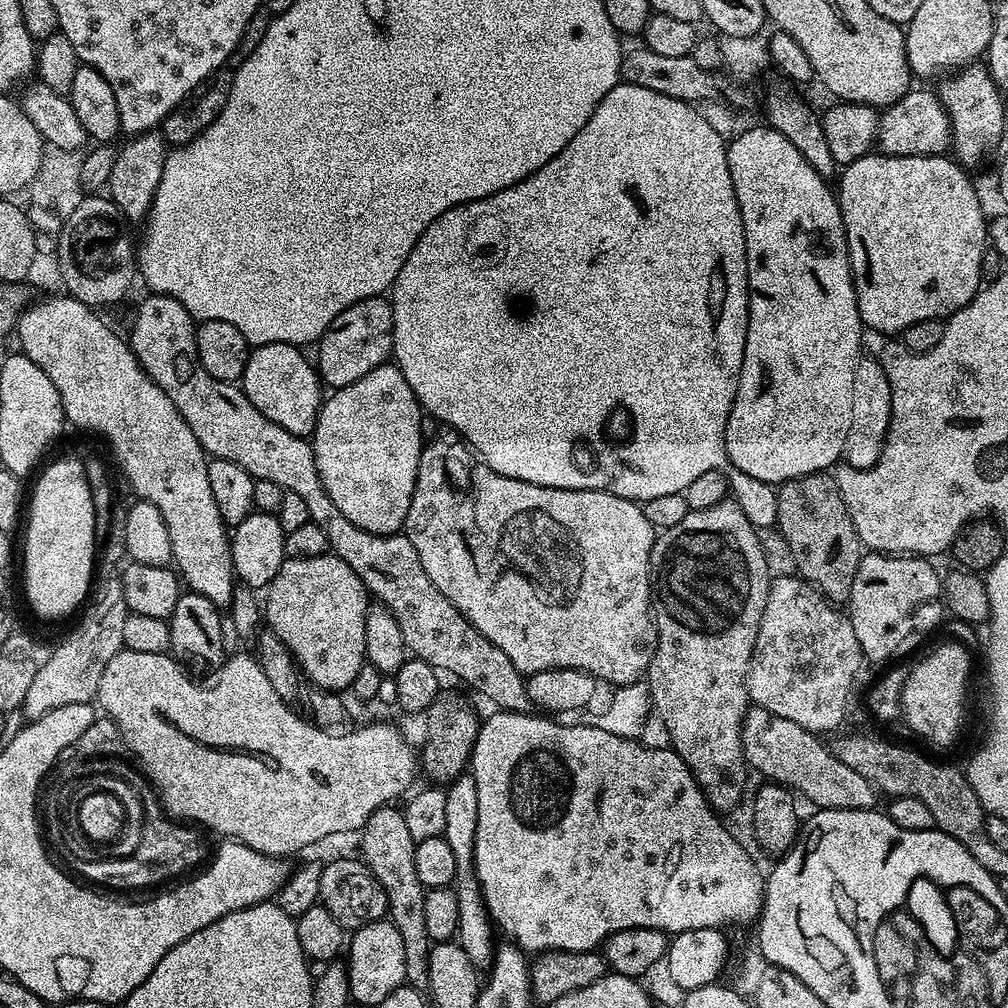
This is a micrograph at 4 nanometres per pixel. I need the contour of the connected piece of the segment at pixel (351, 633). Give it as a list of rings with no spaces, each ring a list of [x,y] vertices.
[[[331,554],[318,558],[301,560],[285,559],[278,574],[268,583],[266,595],[262,600],[262,616],[267,627],[281,639],[292,654],[299,671],[313,680],[317,689],[333,694],[339,688],[351,689],[354,674],[366,662],[364,643],[366,642],[366,614],[370,607],[370,593],[364,587],[362,578]]]

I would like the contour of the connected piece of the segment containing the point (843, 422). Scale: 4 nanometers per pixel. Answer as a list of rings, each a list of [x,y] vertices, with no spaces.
[[[748,126],[739,135],[731,137],[728,144],[728,165],[730,166],[730,178],[734,182],[734,194],[738,198],[738,206],[742,214],[742,226],[746,238],[748,333],[738,382],[738,394],[734,398],[734,406],[726,422],[724,455],[727,463],[733,469],[761,479],[762,482],[779,486],[785,484],[787,480],[831,469],[842,457],[843,442],[851,411],[853,360],[856,360],[857,343],[862,339],[860,307],[856,301],[856,287],[852,281],[852,267],[848,261],[848,239],[844,233],[840,201],[837,193],[833,189],[832,192],[828,189],[829,181],[820,176],[818,170],[814,170],[814,166],[810,166],[810,162],[802,158],[802,154],[798,154],[798,150],[790,141],[782,138],[782,134],[778,134],[773,128],[767,126],[761,126],[761,128],[749,128]]]

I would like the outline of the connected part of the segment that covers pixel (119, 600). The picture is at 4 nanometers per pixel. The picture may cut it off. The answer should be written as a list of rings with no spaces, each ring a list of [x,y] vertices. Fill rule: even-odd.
[[[116,578],[99,584],[100,581],[95,585],[90,599],[83,605],[79,613],[80,621],[53,650],[52,657],[43,661],[34,674],[34,682],[22,705],[22,712],[28,715],[29,721],[42,718],[42,714],[50,714],[50,710],[58,710],[58,706],[92,704],[97,699],[96,691],[102,682],[102,670],[106,670],[106,662],[110,662],[110,658],[114,658],[114,654],[124,648],[122,629],[126,626],[126,618],[130,613],[122,594],[122,586]]]

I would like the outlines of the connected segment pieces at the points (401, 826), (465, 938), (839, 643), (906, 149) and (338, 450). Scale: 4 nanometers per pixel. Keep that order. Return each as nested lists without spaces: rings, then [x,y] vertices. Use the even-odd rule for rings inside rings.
[[[387,804],[374,810],[360,829],[361,857],[371,870],[384,893],[387,895],[388,918],[391,920],[398,934],[402,936],[402,944],[406,955],[405,983],[419,992],[425,993],[429,986],[427,972],[428,952],[432,942],[426,934],[424,905],[425,888],[418,881],[415,873],[414,850],[415,840],[410,837],[409,827],[406,826],[403,811],[395,805]]]
[[[465,772],[445,789],[446,796],[446,826],[444,827],[444,840],[453,851],[455,862],[455,880],[452,889],[458,898],[458,928],[456,942],[464,950],[466,956],[477,968],[489,965],[496,950],[496,941],[492,938],[494,926],[488,909],[484,905],[481,886],[477,880],[476,867],[473,862],[473,848],[476,845],[478,822],[478,794],[474,786],[471,773]]]
[[[799,575],[771,577],[766,610],[762,610],[762,622],[758,626],[758,638],[754,642],[748,671],[748,698],[755,707],[770,710],[770,714],[778,718],[798,722],[798,726],[817,734],[832,732],[848,712],[852,687],[860,676],[860,667],[865,667],[865,664],[858,638],[854,638],[854,626],[819,588]]]
[[[910,90],[879,113],[878,148],[885,156],[943,156],[952,143],[952,123],[939,95]]]
[[[385,362],[370,370],[358,382],[342,386],[325,399],[316,415],[316,428],[312,431],[310,443],[314,462],[326,494],[362,530],[374,533],[375,536],[391,536],[399,533],[406,522],[410,502],[414,498],[414,486],[418,478],[420,451],[425,446],[424,428],[420,425],[422,409],[410,382],[402,378],[402,370],[395,363]]]

